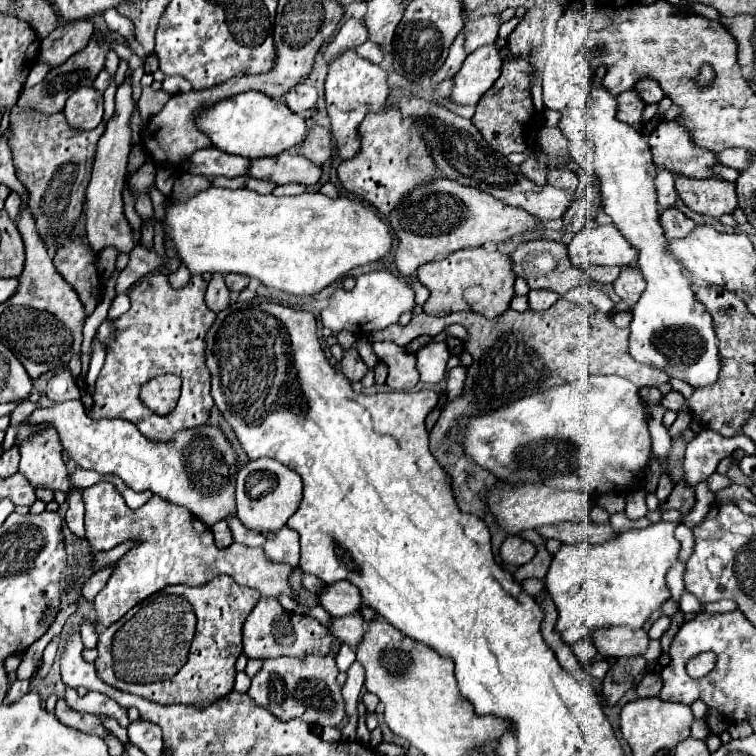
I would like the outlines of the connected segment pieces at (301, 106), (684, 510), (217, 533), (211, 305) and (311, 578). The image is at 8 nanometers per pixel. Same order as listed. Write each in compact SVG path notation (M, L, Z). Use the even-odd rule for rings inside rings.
M300 83L296 87L292 87L286 95L284 95L284 101L286 105L290 107L290 111L294 113L300 113L300 111L306 111L310 109L318 99L318 93L316 89L310 85L310 83Z
M682 481L682 483L676 483L674 489L672 489L672 493L670 493L670 497L668 497L664 503L660 503L660 511L676 509L676 511L680 511L682 515L688 515L688 513L692 511L694 503L696 503L696 499L694 499L694 489L688 487L688 485Z
M218 521L218 523L212 527L212 533L214 533L214 539L216 539L216 545L218 545L218 547L230 547L230 545L234 543L232 531L228 529L228 523L226 523L226 521ZM220 543L226 543L226 545L220 545Z
M212 275L212 281L206 291L206 305L214 313L220 313L230 305L230 291L224 283L224 275Z
M303 572L302 585L312 593L319 593L324 583L314 575Z

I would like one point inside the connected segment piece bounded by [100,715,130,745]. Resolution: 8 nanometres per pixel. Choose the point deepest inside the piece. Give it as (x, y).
(115, 728)

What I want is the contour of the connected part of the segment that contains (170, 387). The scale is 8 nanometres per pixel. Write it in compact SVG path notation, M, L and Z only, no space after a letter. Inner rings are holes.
M162 375L158 379L152 379L140 391L142 403L154 413L166 415L170 409L176 407L176 401L180 397L180 385L182 381L176 375Z

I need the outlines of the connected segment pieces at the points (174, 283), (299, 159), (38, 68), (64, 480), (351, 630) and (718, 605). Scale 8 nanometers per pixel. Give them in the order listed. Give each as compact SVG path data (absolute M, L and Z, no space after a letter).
M180 262L180 267L178 270L168 276L171 286L175 289L180 289L186 286L190 278L191 275L182 262Z
M282 151L274 157L260 157L252 159L248 167L248 175L258 179L274 181L276 185L286 183L302 183L302 185L314 185L320 179L320 167L316 167L310 159L302 155L290 155L288 151Z
M38 61L34 67L32 67L32 71L30 71L30 75L28 75L28 81L26 81L26 87L32 87L32 85L36 85L38 81L42 81L44 77L46 77L46 73L50 71L50 67L46 63L42 63L42 61Z
M24 425L16 437L22 455L20 473L34 489L42 487L68 493L72 487L66 463L62 461L62 445L56 429L50 427L38 435L30 435L32 429L32 425Z
M350 613L344 617L330 617L330 631L346 645L356 647L364 635L364 619L360 613Z
M723 599L714 603L708 603L704 608L708 613L726 613L736 610L737 605L732 600Z

